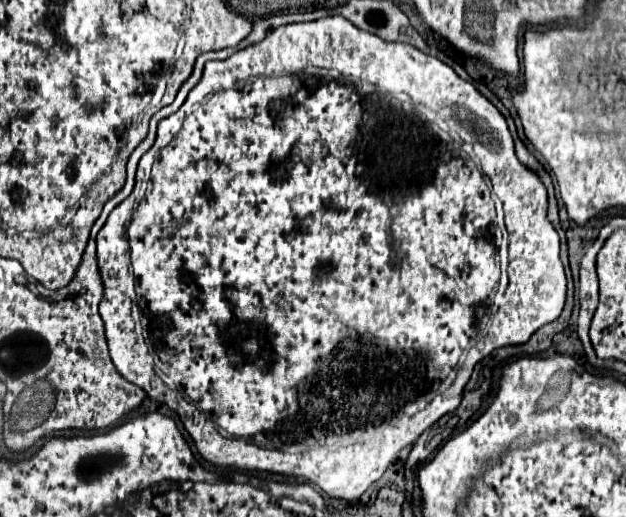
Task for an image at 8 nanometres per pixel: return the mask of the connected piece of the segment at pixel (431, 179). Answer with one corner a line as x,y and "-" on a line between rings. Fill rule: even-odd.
325,17
325,19
317,19
317,21
309,21
309,23
291,23
291,25
283,25
283,27
279,27
279,29
275,29
275,31
271,31
271,33
269,33
269,35
267,35
267,37
265,37
265,39
263,39
263,41
261,41
261,43
255,43
255,45
249,45
249,47
245,47
245,49
241,49
241,51
237,51
237,53
235,53
235,55
231,55
231,57
229,57
229,59
225,59
225,61
209,61
209,63
207,63
207,65
205,65
205,69
203,69
203,77
201,77
201,81
199,81
199,83
197,83
197,85
195,85
195,87
194,87
194,88
193,88
193,89
192,89
192,90
191,90
191,91
190,91
190,93
189,93
189,95
188,95
188,96
187,96
187,99
186,99
186,101
185,101
185,102
184,102
184,104
183,104
183,105
182,105
182,106
181,106
181,109
179,109
179,110
178,110
178,111
177,111
177,112
176,112
176,113
174,113
174,114
172,114
172,115
171,115
171,116
169,116
169,117
168,117
168,118
165,118
165,119
163,119
163,120
161,120
161,121
160,121
160,123
159,123
159,124
158,124
158,129
157,129
157,137
156,137
156,140
155,140
155,143
154,143
154,145
153,145
153,146
152,146
152,148
151,148
151,149
150,149
150,150
149,150
149,151
148,151
148,152
147,152
147,153
145,153
145,154
144,154
144,155
143,155
143,156
142,156
142,157
141,157
141,159
140,159
140,161
139,161
139,163
138,163
138,167
137,167
137,171
136,171
136,183
135,183
135,188
134,188
134,190
133,190
133,192
132,192
132,193
131,193
131,194
130,194
130,196
129,196
129,197
135,197
135,207
133,207
133,209
131,209
131,211
129,211
129,219
127,219
127,221
125,221
125,217
117,217
117,213
113,213
113,211
112,211
112,212
111,212
111,213
110,213
110,215
109,215
109,219
107,219
107,223
105,223
105,225
103,225
103,229
101,229
101,231
99,231
99,235
97,235
97,265
99,265
99,275
101,275
101,281
103,281
103,299
101,299
101,303
99,303
99,313
101,313
101,319
103,319
103,321
105,321
105,333
107,333
107,343
109,343
109,351
111,351
111,359
113,359
113,363
115,363
115,367
117,367
117,371
119,371
119,373
121,373
121,375
123,375
123,377
125,377
125,379
127,379
127,381
129,381
129,383
135,383
135,385
139,385
139,387
141,387
141,389
145,389
145,393
147,393
147,395
149,395
149,397
151,397
151,399
155,399
155,401
159,401
159,403
165,403
165,405
167,405
167,407
171,407
171,409
173,409
173,411
175,411
175,413
177,413
177,415
179,415
179,419
181,419
181,423
183,423
183,427
185,427
185,429
187,429
187,433
189,433
189,435
191,435
191,437
193,437
193,441
195,441
195,445
197,445
197,449
199,449
199,454
200,454
200,456
201,456
201,457
203,457
203,459
205,459
205,461
209,461
209,463
213,463
213,465
217,465
217,467
229,467
229,468
232,468
232,469
234,469
234,468
235,468
235,469
236,469
236,470
240,470
240,471
242,471
242,470
243,470
243,471
259,471
259,472
266,472
266,471
267,471
267,473
279,473
279,475
287,475
287,477
305,477
305,481
311,481
311,483
313,483
313,485
317,485
317,487
321,487
321,489
323,489
323,491
325,491
325,493
327,493
327,495
329,495
329,497
335,497
335,499
345,499
345,501
355,501
355,499
359,499
359,497
361,497
361,495
363,495
363,493
365,493
365,491
367,491
367,487
369,487
369,485
371,485
371,483
375,483
375,481
377,481
377,479
379,479
379,477
381,477
381,475
383,475
383,473
385,473
385,469
387,469
387,467
389,467
389,465
391,465
391,463
393,463
393,457
395,457
395,453
399,453
399,451
401,451
401,449
405,449
405,447
407,447
407,445
413,445
413,443
415,443
415,441
417,441
417,439
419,439
419,435
421,435
421,433
423,433
423,431
425,431
425,429
429,429
429,427
431,427
431,425
435,425
435,423
437,423
437,421
439,421
439,417
443,417
443,415
445,415
445,413
449,413
449,411
453,411
453,409
457,409
457,407
459,407
459,403
461,403
461,393
463,393
463,387
465,387
465,383
467,383
467,381
469,381
469,377
471,377
471,371
473,371
473,367
475,367
475,363
479,363
479,361
481,361
481,359
483,359
483,357
487,357
487,355
489,355
489,353
491,353
491,351
493,351
493,349
497,349
497,347
505,347
505,345
519,345
519,343
527,343
527,341
529,341
529,337
531,337
531,335
533,335
533,333
535,333
535,331
537,331
537,329
541,329
541,327
543,327
543,325
547,325
547,323
551,323
551,321
555,321
555,319
557,319
557,317
559,317
559,315
561,315
561,311
563,311
563,305
565,305
565,293
567,293
567,281
565,281
565,271
563,271
563,263
561,263
561,259
559,259
559,235
557,235
557,231
555,231
555,229
553,229
553,225
551,225
551,223
549,223
549,219
547,219
547,191
545,191
545,187
543,187
543,183
541,183
541,179
539,179
539,177
537,177
537,175
535,175
535,173
533,173
533,171
529,171
529,169
527,169
527,167
523,167
523,165
521,165
521,163
519,163
519,161
517,161
517,157
515,157
515,149
513,149
513,139
511,139
511,133
509,133
509,129
507,129
507,121
505,121
505,117
503,117
503,115
501,115
501,113
499,113
499,111
497,111
497,107
495,107
495,105
493,105
493,103
489,103
489,101
487,101
487,99
485,99
485,97
483,97
483,95
481,95
481,93
479,93
479,91
477,91
477,89
475,89
475,87
473,87
473,85
471,85
471,83
469,83
469,81
463,81
463,79
461,79
461,77
459,77
459,75
457,75
457,73
455,73
455,71
453,71
453,69
451,69
451,67
449,67
449,65
445,65
445,63
443,63
443,61
439,61
439,59
437,59
437,57
431,57
431,55
427,55
427,53
423,53
423,51
419,51
419,49
417,49
417,47
413,47
413,45
409,45
409,43
389,43
389,41
383,41
383,39
381,39
381,37
377,37
377,35
371,35
371,33
369,33
369,31
361,31
361,29
357,29
357,27
355,27
355,25
353,25
353,23
351,23
351,21
347,21
347,19
343,19
343,17
-
150,173
151,173
151,183
149,183
149,187
147,187
147,191
145,191
145,197
143,197
143,199
141,199
141,203
139,203
139,207
137,207
137,209
135,209
135,207
136,207
136,203
137,203
137,200
138,200
138,198
139,198
139,197
140,197
140,195
141,195
141,194
140,194
140,192
142,192
142,189
143,189
143,188
142,188
142,186
140,186
140,188
139,188
139,185
146,185
146,183
147,183
147,182
148,182
148,181
149,181
149,180
150,180
-
397,193
399,193
399,195
405,195
405,193
409,193
409,201
407,201
407,203
405,203
405,207
403,207
403,209
401,209
401,211
399,211
399,215
397,215
397,207
399,207
399,205
397,205
397,201
399,201
399,199
395,199
395,195
397,195
-
130,219
131,219
131,223
129,223
129,241
128,241
128,240
127,240
127,238
126,238
126,237
125,237
125,231
126,231
126,223
127,223
127,222
129,222
129,221
130,221
-
129,247
131,247
131,255
133,255
133,257
131,257
131,263
133,263
133,273
135,273
135,286
134,286
134,282
133,282
133,281
131,281
131,279
129,279
129,268
130,268
130,264
131,264
131,263
130,263
130,255
129,255
-
217,427
221,427
221,429
225,429
225,431
227,431
227,433
229,433
229,435
231,435
231,437
223,437
223,435
221,435
221,433
219,433
219,431
217,431
-
265,443
273,443
273,445
281,445
281,443
283,443
283,444
282,444
282,446
281,446
281,447
280,447
280,448
272,448
272,449
267,449
267,447
263,447
263,446
261,446
261,445
265,445

